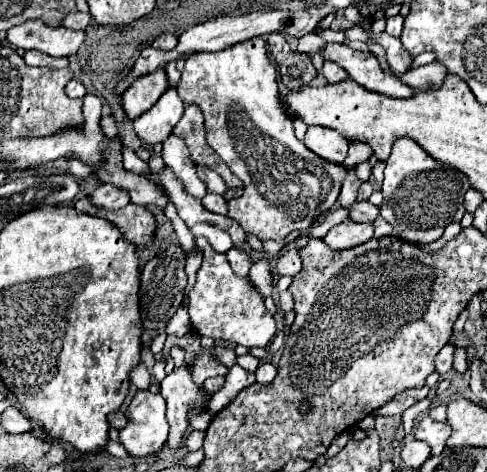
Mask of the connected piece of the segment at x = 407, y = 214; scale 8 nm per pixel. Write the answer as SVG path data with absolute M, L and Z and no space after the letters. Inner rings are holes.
M400 138L394 142L392 154L386 160L382 186L384 202L380 216L394 226L398 238L430 244L444 234L444 228L450 222L462 220L462 202L468 188L470 182L466 174L434 160L410 138Z

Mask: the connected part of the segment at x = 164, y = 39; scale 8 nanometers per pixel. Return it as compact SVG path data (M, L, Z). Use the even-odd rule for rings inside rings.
M162 34L162 36L158 36L152 42L152 48L156 48L156 50L170 50L172 46L176 46L176 38L178 36L174 36L174 34Z

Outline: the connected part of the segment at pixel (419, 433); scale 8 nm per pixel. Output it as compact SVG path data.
M424 416L420 420L416 432L414 432L414 438L426 442L430 446L430 450L432 450L432 456L434 456L434 454L442 454L450 432L452 430L450 430L450 426L446 422L440 424L440 422L434 422L430 416Z

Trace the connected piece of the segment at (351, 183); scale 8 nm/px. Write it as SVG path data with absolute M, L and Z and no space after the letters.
M348 174L348 178L344 178L342 182L342 190L340 190L340 196L338 196L338 202L344 206L344 208L350 208L354 202L356 202L356 196L358 196L358 188L360 188L360 180L352 174Z

